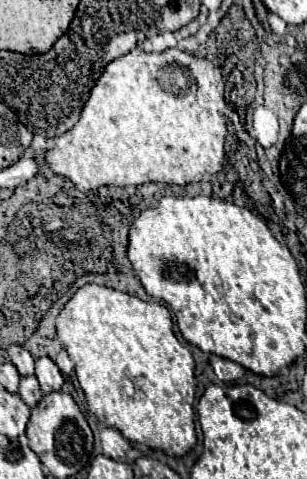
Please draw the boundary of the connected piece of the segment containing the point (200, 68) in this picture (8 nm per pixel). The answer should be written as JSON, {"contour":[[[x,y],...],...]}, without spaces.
{"contour":[[[140,47],[132,49],[128,55],[116,59],[116,63],[110,63],[104,69],[104,75],[98,79],[96,87],[92,89],[92,95],[88,99],[88,103],[84,105],[84,111],[80,115],[80,121],[66,131],[64,135],[54,139],[54,149],[50,149],[46,153],[46,161],[50,163],[50,169],[56,175],[64,175],[68,177],[80,191],[92,191],[96,187],[102,185],[142,185],[142,183],[168,183],[168,185],[186,185],[186,183],[200,182],[200,179],[208,173],[214,175],[218,171],[222,171],[222,163],[224,163],[224,139],[228,135],[226,131],[226,101],[224,101],[224,77],[220,73],[218,67],[214,67],[208,59],[200,59],[196,55],[190,55],[186,51],[180,49],[166,49],[162,53],[146,53]]]}

